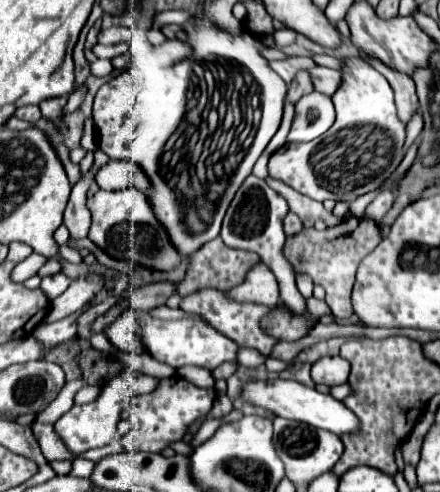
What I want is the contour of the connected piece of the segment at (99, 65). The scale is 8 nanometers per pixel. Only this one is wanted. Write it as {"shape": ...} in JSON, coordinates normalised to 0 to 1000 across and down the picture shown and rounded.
{"shape":[[[220,118],[216,126],[207,126],[207,146],[211,146],[216,154],[243,154],[243,150],[257,146],[257,130],[252,130],[252,122],[230,122],[230,118]]]}

